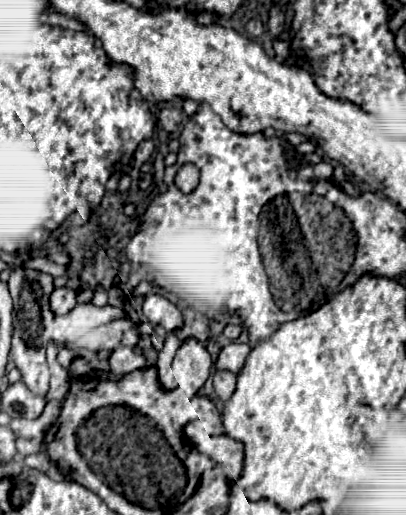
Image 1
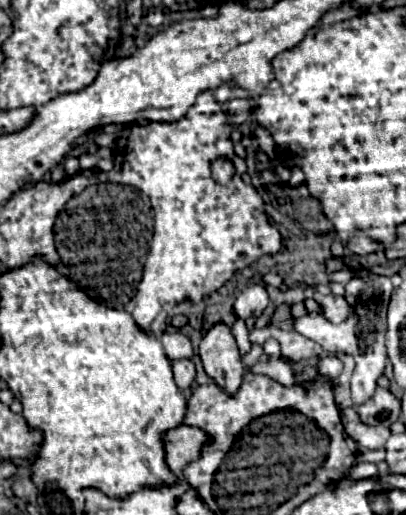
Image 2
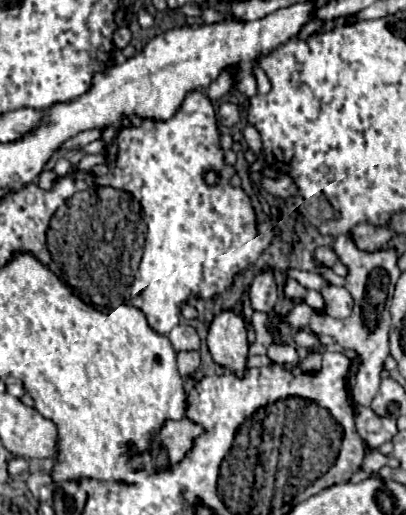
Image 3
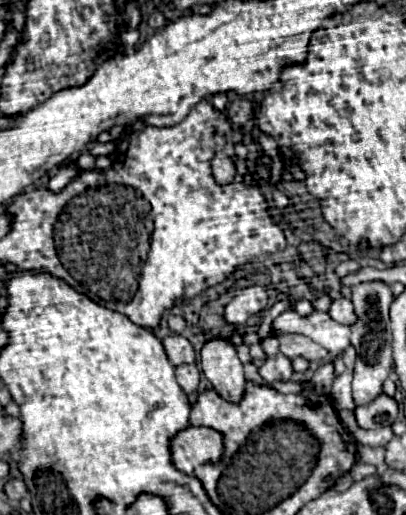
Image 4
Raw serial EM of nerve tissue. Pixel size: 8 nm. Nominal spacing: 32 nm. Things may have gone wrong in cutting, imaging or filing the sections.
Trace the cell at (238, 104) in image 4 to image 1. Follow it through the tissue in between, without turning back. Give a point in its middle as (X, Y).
(170, 119)

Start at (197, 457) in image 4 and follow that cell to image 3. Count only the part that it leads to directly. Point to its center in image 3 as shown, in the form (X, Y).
(177, 437)

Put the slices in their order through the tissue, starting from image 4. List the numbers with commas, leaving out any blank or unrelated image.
4, 1, 2, 3

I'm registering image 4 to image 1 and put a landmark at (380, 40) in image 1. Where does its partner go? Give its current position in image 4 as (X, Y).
(30, 31)

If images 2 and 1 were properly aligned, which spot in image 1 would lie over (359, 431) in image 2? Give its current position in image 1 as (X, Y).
(41, 422)

